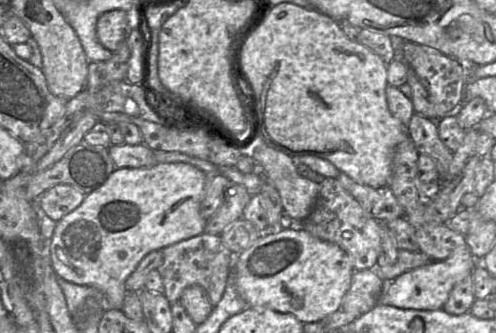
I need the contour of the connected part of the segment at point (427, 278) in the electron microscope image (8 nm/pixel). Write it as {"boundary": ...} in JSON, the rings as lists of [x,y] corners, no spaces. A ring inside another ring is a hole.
{"boundary":[[[467,243],[457,247],[442,261],[431,261],[426,265],[409,270],[386,282],[378,304],[391,305],[403,309],[437,310],[443,308],[453,287],[468,273],[472,272],[478,260],[472,255]]]}

